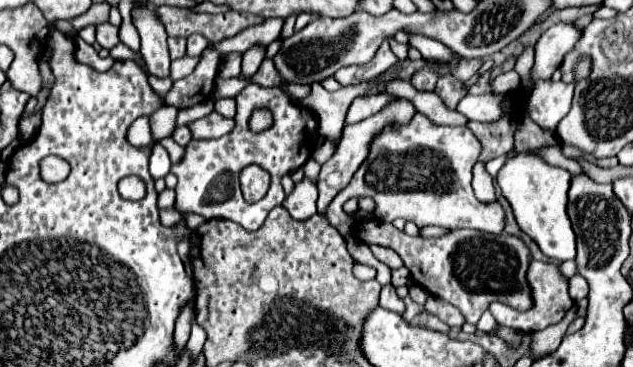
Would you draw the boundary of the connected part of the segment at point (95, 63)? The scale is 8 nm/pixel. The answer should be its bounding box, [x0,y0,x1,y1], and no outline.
[75,37,113,69]

